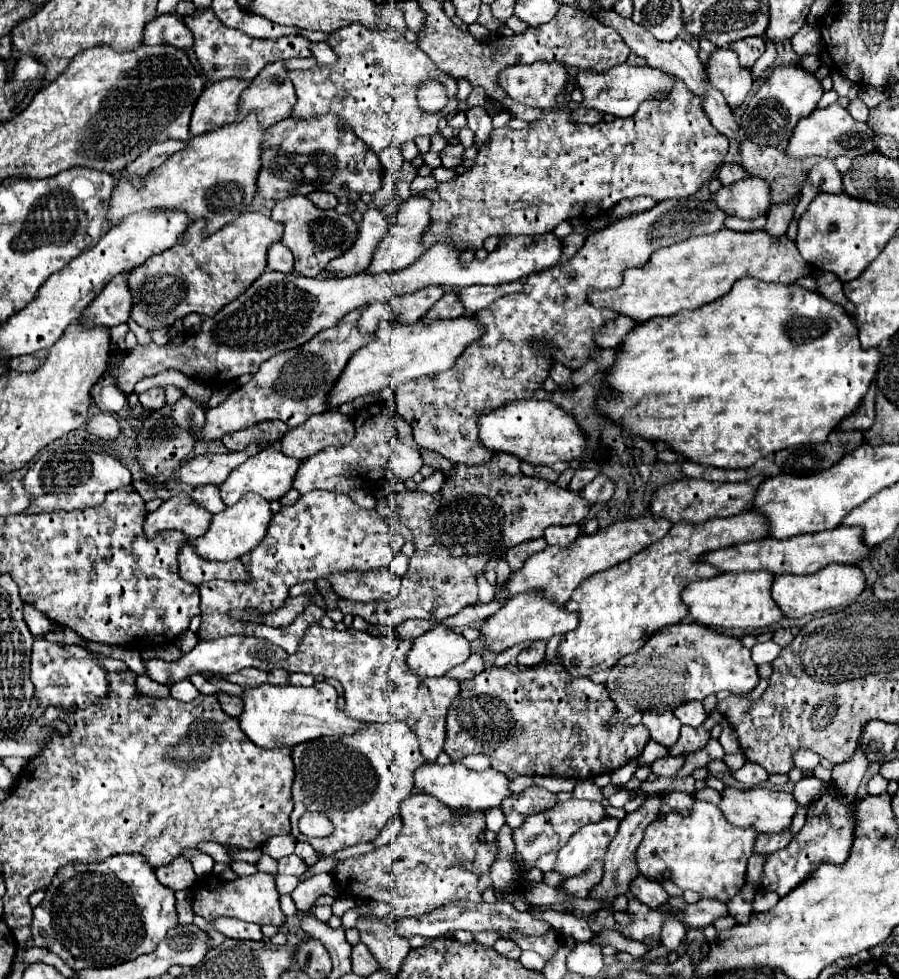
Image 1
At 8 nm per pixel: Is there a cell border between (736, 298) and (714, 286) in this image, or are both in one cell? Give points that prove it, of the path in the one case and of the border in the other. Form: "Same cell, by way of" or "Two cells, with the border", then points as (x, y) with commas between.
Two cells, with the border (697, 308), (724, 297), (724, 294), (728, 294), (732, 289), (733, 283), (740, 280), (740, 278), (748, 276), (755, 278)

